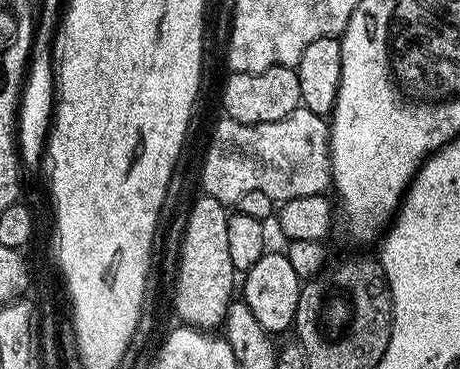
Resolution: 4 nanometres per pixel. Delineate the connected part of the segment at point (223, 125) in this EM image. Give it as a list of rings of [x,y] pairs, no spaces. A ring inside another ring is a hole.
[[[305,108],[294,110],[284,120],[268,124],[240,124],[223,117],[214,126],[206,159],[202,162],[202,186],[207,195],[224,204],[237,204],[244,192],[264,192],[264,196],[284,203],[290,198],[312,196],[325,191],[332,182],[332,151],[330,149],[331,127],[321,114]]]

